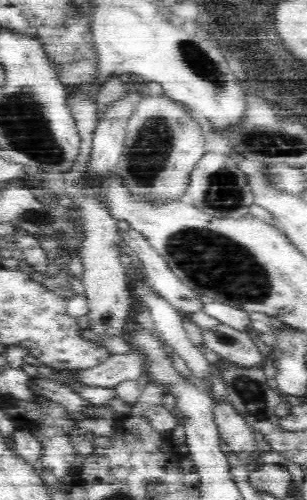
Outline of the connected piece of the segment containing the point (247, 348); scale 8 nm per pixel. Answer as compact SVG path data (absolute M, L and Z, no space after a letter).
M221 325L216 332L204 332L203 340L211 351L225 359L232 359L239 365L261 368L268 363L250 336L224 325Z

